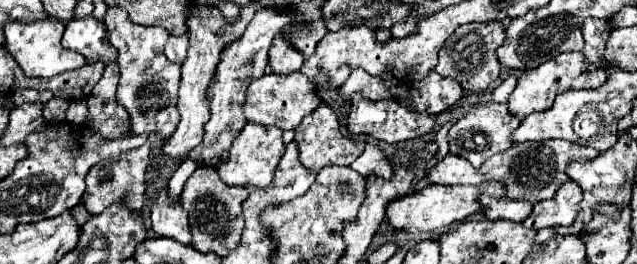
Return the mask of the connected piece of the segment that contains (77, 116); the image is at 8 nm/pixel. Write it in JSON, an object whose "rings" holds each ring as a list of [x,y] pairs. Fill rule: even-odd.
{"rings":[[[80,101],[80,103],[70,103],[68,111],[66,111],[66,121],[70,123],[82,123],[86,117],[86,101]]]}

